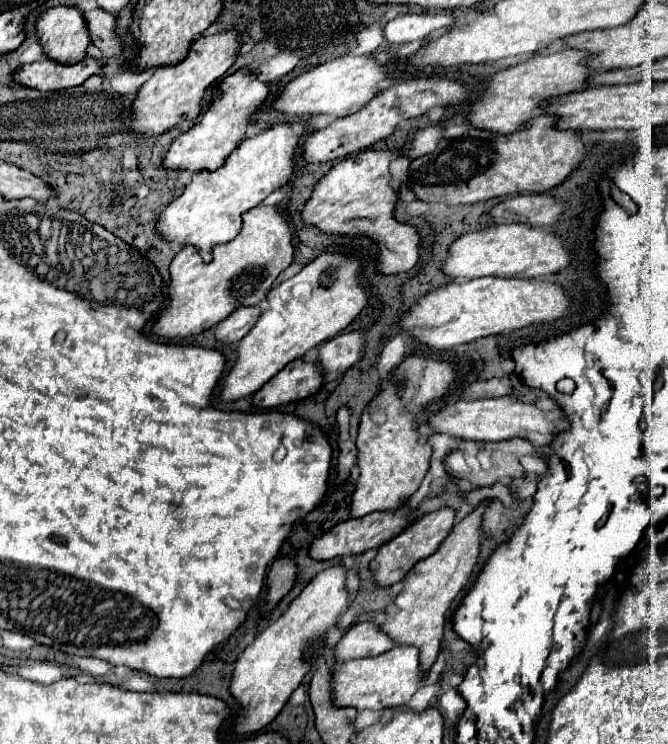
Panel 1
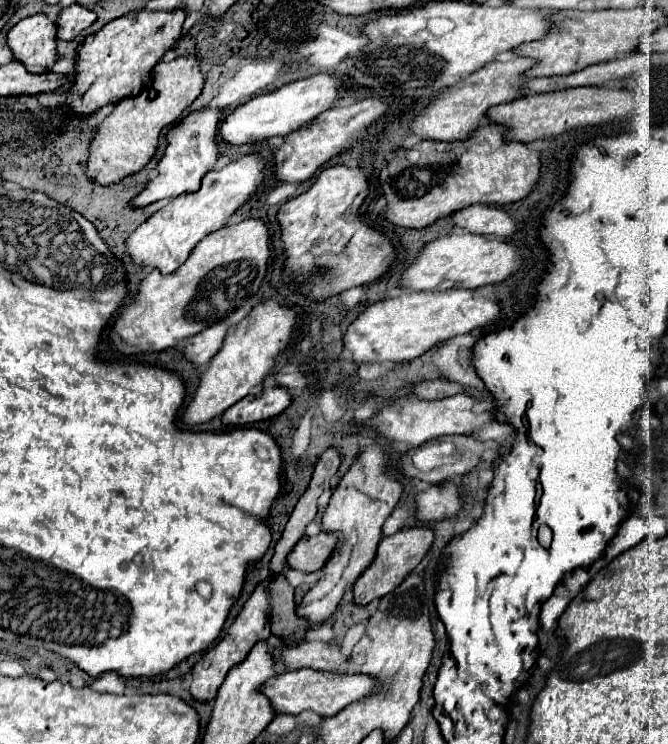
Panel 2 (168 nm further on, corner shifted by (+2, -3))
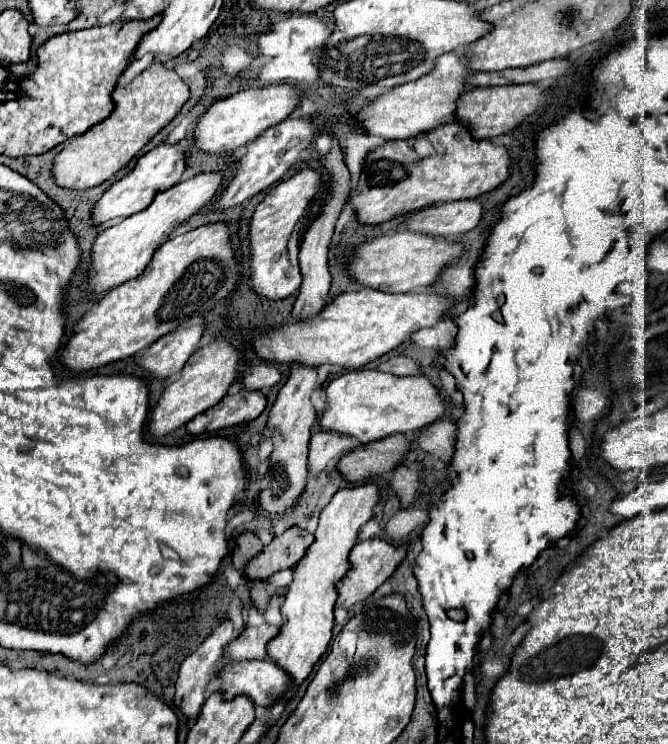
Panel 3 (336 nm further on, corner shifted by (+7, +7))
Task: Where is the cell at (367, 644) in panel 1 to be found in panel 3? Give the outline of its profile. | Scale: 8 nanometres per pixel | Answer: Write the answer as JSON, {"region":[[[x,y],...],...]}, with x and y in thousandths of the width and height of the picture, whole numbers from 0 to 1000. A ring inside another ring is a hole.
{"region":[[[388,839],[370,841],[364,852],[340,868],[340,884],[358,887],[397,887],[400,884],[400,866],[418,852],[418,841]]]}

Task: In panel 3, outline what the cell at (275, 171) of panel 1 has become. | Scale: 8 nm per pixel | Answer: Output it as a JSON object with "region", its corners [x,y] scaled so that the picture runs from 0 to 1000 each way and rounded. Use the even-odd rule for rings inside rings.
{"region":[[[331,231],[295,234],[283,242],[262,247],[250,258],[241,258],[217,282],[196,288],[187,296],[181,296],[178,301],[154,309],[139,328],[139,363],[142,363],[142,371],[136,371],[139,392],[145,392],[145,395],[160,392],[160,390],[208,371],[217,363],[217,358],[226,352],[235,333],[253,323],[256,312],[262,306],[268,306],[277,296],[292,290],[301,280],[307,280],[310,274],[319,272],[319,266],[331,255],[334,245],[337,245],[337,237]]]}

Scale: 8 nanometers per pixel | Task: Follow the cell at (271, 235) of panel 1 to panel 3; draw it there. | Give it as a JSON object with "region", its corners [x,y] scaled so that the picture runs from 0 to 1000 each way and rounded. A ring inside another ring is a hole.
{"region":[[[322,298],[262,317],[232,339],[208,374],[172,384],[115,433],[91,484],[100,495],[121,500],[199,478],[268,441],[289,419],[307,422],[319,417],[355,382],[358,366],[352,366],[352,336],[340,301]]]}

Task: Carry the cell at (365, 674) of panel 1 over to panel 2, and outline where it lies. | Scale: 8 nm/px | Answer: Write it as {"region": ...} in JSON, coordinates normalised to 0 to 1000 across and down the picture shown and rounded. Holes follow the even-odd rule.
{"region":[[[452,898],[452,901],[422,903],[398,914],[389,930],[404,941],[413,960],[449,960],[458,954],[470,954],[479,962],[503,962],[521,946],[551,935],[560,927],[560,922],[563,919],[557,909],[548,906],[500,906],[497,911],[488,911],[485,903]]]}

